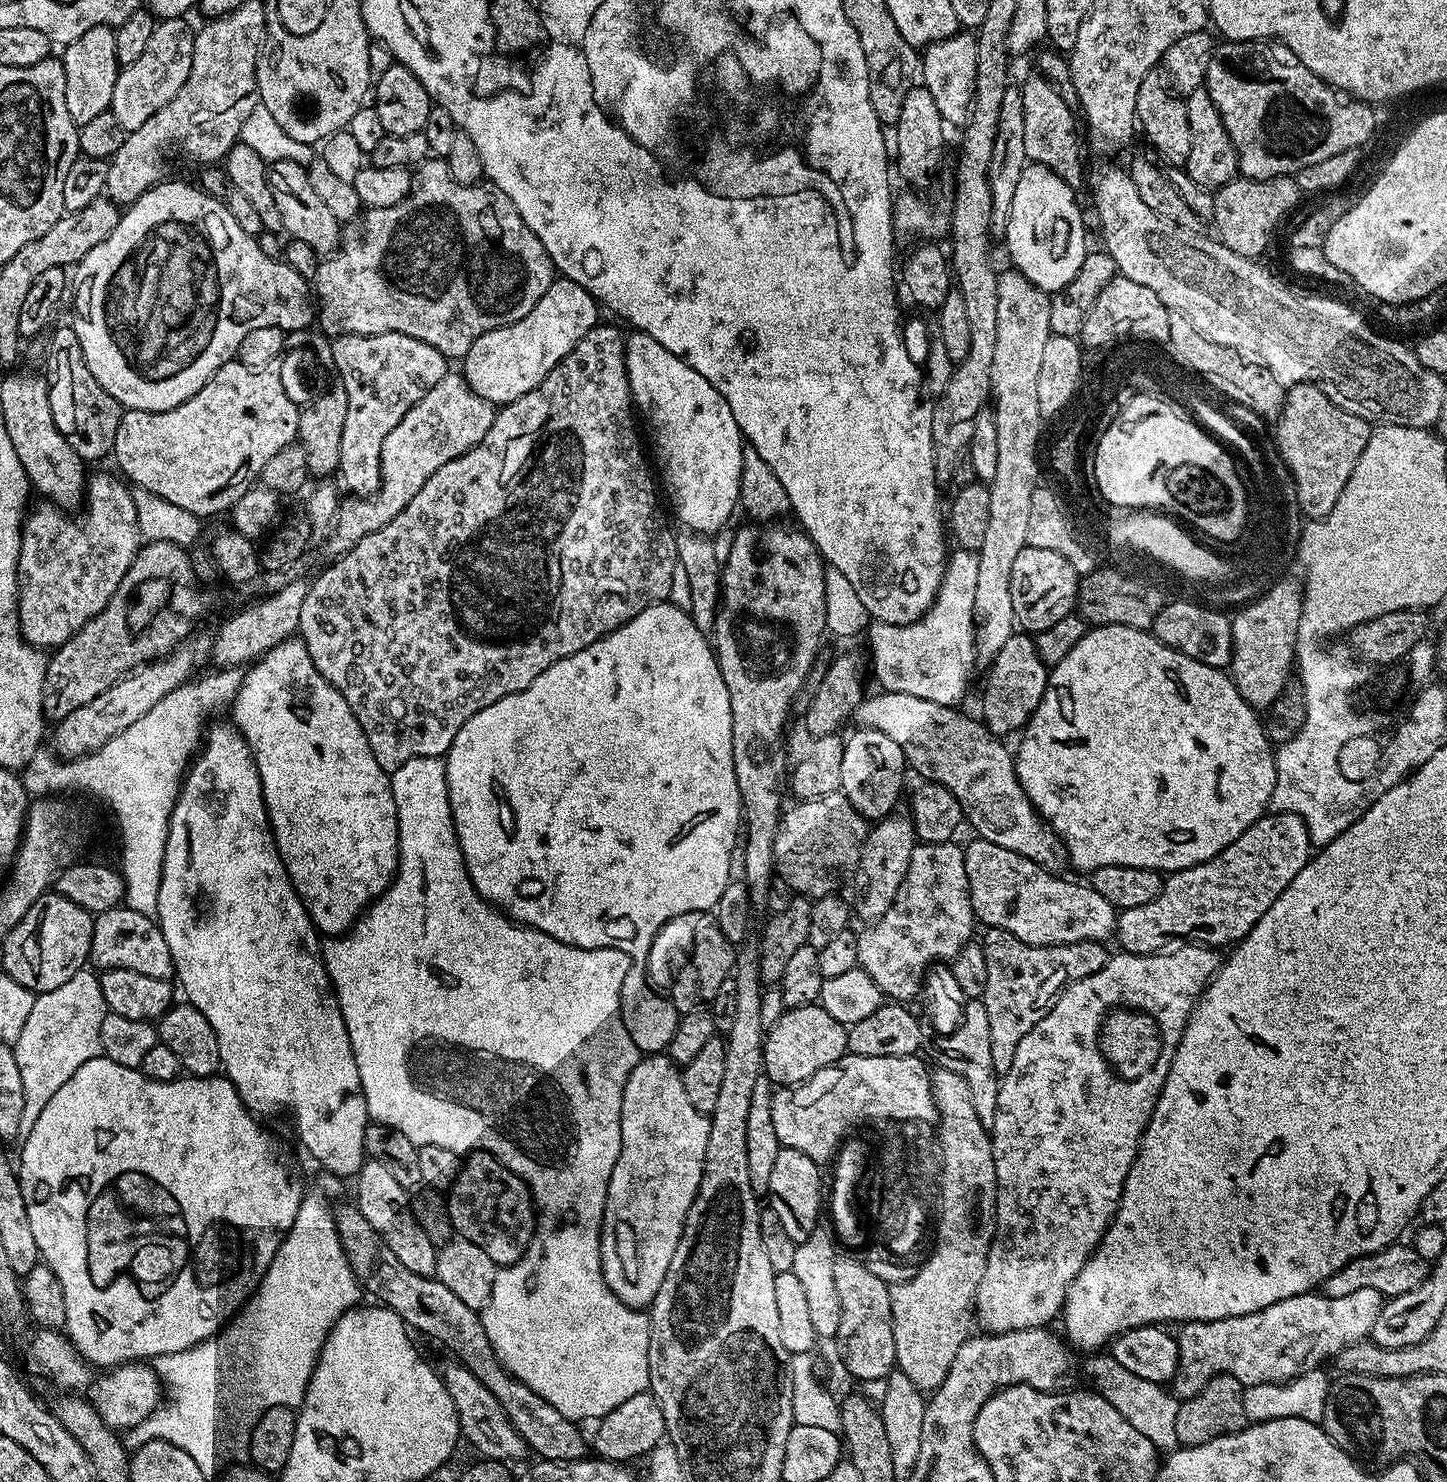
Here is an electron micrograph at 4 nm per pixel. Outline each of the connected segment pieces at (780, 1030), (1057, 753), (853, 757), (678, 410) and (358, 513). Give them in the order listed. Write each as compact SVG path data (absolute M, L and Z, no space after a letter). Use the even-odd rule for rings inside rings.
M819 1003L784 1011L782 1018L764 1037L764 1071L776 1086L791 1086L809 1080L818 1070L838 1063L848 1052L848 1030L838 1023Z
M1101 624L1091 627L1082 638L1082 642L1078 642L1078 646L1074 646L1074 650L1070 650L1070 654L1066 654L1066 658L1062 658L1062 662L1058 662L1048 673L1048 685L1046 686L1046 694L1042 694L1042 702L1038 702L1038 710L1034 710L1034 714L1028 719L1028 723L1022 729L1022 735L1019 737L1020 749L1015 749L1014 759L1016 762L1016 773L1018 774L1018 782L1022 786L1022 790L1030 798L1030 802L1036 807L1036 811L1047 824L1049 824L1056 832L1056 837L1064 844L1064 849L1068 852L1068 863L1074 869L1090 874L1094 870L1098 870L1102 866L1134 866L1135 868L1150 868L1161 874L1171 874L1173 872L1181 872L1184 868L1189 868L1195 864L1206 862L1210 858L1217 856L1222 850L1226 850L1226 846L1230 846L1230 842L1242 835L1246 829L1252 825L1261 816L1265 815L1266 809L1272 802L1272 791L1274 790L1274 782L1276 781L1276 757L1274 755L1274 745L1268 736L1264 733L1264 725L1257 709L1252 708L1242 698L1242 694L1238 694L1238 690L1234 686L1231 675L1227 671L1219 668L1211 668L1202 662L1198 662L1194 658L1190 658L1186 654L1182 654L1178 650L1174 650L1170 646L1163 644L1151 631L1143 628L1131 628L1130 626L1114 626L1113 624Z
M860 728L844 742L842 754L842 782L840 792L858 810L860 815L875 822L887 816L901 799L906 761L898 742L890 742L882 733Z
M633 331L631 335L624 342L624 361L632 402L639 415L644 415L652 427L652 440L656 443L655 467L663 491L664 488L668 491L668 500L685 529L701 534L715 534L733 519L732 511L737 511L740 503L739 478L742 475L742 454L746 444L741 437L738 422L734 422L734 414L730 414L726 398L722 398L722 394L718 394L718 390L714 390L714 386L710 386L710 382L706 382L698 370L690 370L682 358L670 354L666 346L658 346L658 342L654 342L654 338L644 332Z
M449 370L386 434L386 442L382 442L382 458L380 459L380 485L373 496L363 498L346 498L339 501L336 523L326 541L329 557L344 556L366 534L374 534L374 530L382 530L386 522L398 518L406 506L410 506L410 498L426 486L430 474L434 470L442 470L446 462L466 454L482 438L486 438L486 430L494 422L497 405L486 402L486 398L478 398L474 390L465 382L459 371Z

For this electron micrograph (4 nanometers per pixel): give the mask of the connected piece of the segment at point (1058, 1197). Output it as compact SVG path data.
M1186 944L1171 950L1162 952L1153 952L1150 956L1139 956L1133 952L1125 952L1123 950L1109 955L1106 966L1102 966L1102 970L1098 970L1094 974L1090 974L1081 980L1075 980L1073 984L1068 985L1059 996L1056 997L1056 1004L1046 1014L1046 1018L1042 1018L1042 1022L1038 1022L1038 1026L1034 1026L1034 1030L1030 1030L1030 1034L1026 1034L1022 1038L1022 1042L1018 1042L1018 1050L1014 1050L1014 1062L1010 1066L1010 1070L1004 1076L999 1077L1000 1089L998 1090L998 1110L994 1114L994 1126L990 1129L992 1138L992 1149L994 1150L994 1170L996 1171L996 1229L994 1230L994 1238L990 1246L990 1254L986 1258L986 1270L982 1273L982 1282L978 1282L978 1294L974 1305L974 1316L980 1324L985 1333L993 1334L996 1332L1013 1332L1014 1330L1030 1330L1031 1328L1046 1328L1053 1322L1052 1319L1059 1317L1064 1310L1064 1303L1066 1302L1066 1294L1070 1290L1070 1286L1074 1282L1074 1278L1078 1278L1078 1274L1082 1270L1082 1266L1086 1266L1086 1262L1094 1254L1094 1250L1100 1245L1100 1239L1103 1238L1104 1232L1112 1224L1112 1219L1116 1216L1116 1211L1120 1205L1122 1198L1122 1190L1126 1178L1130 1174L1130 1166L1134 1162L1134 1158L1140 1149L1140 1139L1144 1136L1146 1126L1150 1122L1150 1118L1154 1114L1154 1106L1160 1097L1162 1086L1166 1082L1166 1074L1170 1074L1170 1066L1174 1062L1174 1054L1180 1045L1180 1039L1184 1036L1184 1027L1190 1018L1192 1008L1196 1005L1197 997L1200 993L1208 987L1208 981L1212 979L1220 970L1222 963L1221 957L1216 957L1217 949L1212 946L1205 946L1203 944Z

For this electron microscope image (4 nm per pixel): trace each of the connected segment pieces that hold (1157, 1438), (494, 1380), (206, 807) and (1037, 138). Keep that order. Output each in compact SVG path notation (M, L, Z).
M1096 1354L1089 1360L1092 1360L1088 1364L1090 1371L1112 1372L1105 1378L1104 1388L1102 1387L1102 1394L1106 1402L1110 1402L1110 1406L1114 1406L1114 1410L1118 1410L1118 1414L1122 1414L1122 1418L1126 1418L1126 1422L1134 1426L1134 1430L1150 1438L1150 1442L1154 1442L1157 1453L1167 1454L1181 1447L1174 1426L1178 1419L1180 1401L1165 1385L1146 1382L1146 1378L1138 1378L1138 1374L1130 1374L1130 1370L1118 1366L1118 1362L1111 1354Z
M348 1202L334 1212L336 1229L340 1235L340 1241L344 1247L346 1258L356 1275L356 1281L365 1293L373 1296L373 1301L379 1302L383 1307L394 1310L404 1319L413 1333L421 1332L432 1340L437 1340L444 1348L453 1352L455 1359L465 1364L498 1398L498 1406L506 1410L506 1418L522 1434L522 1438L528 1443L529 1449L539 1459L557 1460L558 1462L570 1462L571 1460L583 1460L589 1455L590 1444L579 1432L577 1421L568 1420L542 1394L534 1394L530 1386L526 1386L518 1378L514 1378L504 1369L504 1363L494 1354L494 1346L490 1346L490 1338L486 1338L486 1326L482 1322L480 1312L475 1308L466 1306L462 1298L458 1298L442 1282L430 1276L414 1274L397 1256L390 1251L390 1246L378 1238L374 1226L362 1218L362 1210L358 1210L355 1203Z
M213 723L207 729L206 735L202 741L202 747L198 755L193 759L186 775L183 784L180 785L180 797L176 800L174 810L170 814L170 822L168 823L168 833L166 834L166 850L164 851L164 861L162 862L162 878L158 886L158 898L156 899L156 915L155 919L160 925L162 934L166 938L166 946L170 946L170 954L172 955L172 967L178 973L178 980L180 976L180 984L184 987L187 1003L192 1004L202 1012L209 1019L210 1024L213 1026L214 1034L217 1035L218 1047L221 1051L221 1065L223 1075L227 1076L228 1081L238 1090L238 1094L242 1098L242 1102L247 1106L249 1112L253 1114L261 1114L260 1112L268 1112L271 1108L296 1108L296 1132L300 1135L300 1140L304 1143L304 1148L321 1164L325 1173L332 1173L339 1178L352 1178L359 1172L360 1167L363 1166L366 1153L364 1151L364 1139L366 1138L366 1130L370 1123L368 1114L368 1107L366 1106L366 1098L362 1090L362 1078L358 1078L358 1062L354 1058L354 1050L350 1046L350 1034L346 1030L346 1022L344 1015L340 1009L340 1004L336 1001L336 994L332 987L331 980L328 979L328 972L324 968L324 957L322 955L322 940L318 935L310 914L306 910L306 906L300 901L300 896L294 890L294 886L288 877L286 866L280 857L280 851L276 845L276 836L272 833L272 823L268 820L268 811L264 805L264 795L262 794L262 786L260 785L260 775L256 769L256 764L252 760L252 751L248 748L248 743L244 740L244 735L241 734L231 723L225 724Z
M1035 74L1029 78L1025 84L1019 85L1022 94L1022 114L1024 115L1024 141L1026 145L1026 158L1033 164L1041 164L1050 170L1054 170L1054 174L1058 174L1058 178L1062 178L1062 182L1066 182L1072 188L1077 190L1083 189L1086 184L1086 176L1084 180L1084 164L1080 161L1080 144L1082 148L1082 136L1076 133L1076 120L1078 124L1078 116L1074 111L1073 105L1068 104L1064 100L1064 95L1060 89L1043 74Z

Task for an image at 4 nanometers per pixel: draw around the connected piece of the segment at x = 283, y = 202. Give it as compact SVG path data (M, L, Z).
M274 160L271 161L267 174L274 202L278 202L278 214L282 214L284 232L293 240L306 242L306 246L314 249L321 258L335 253L340 246L342 224L334 218L333 212L322 203L322 198L318 198L310 186L307 167L289 160Z

